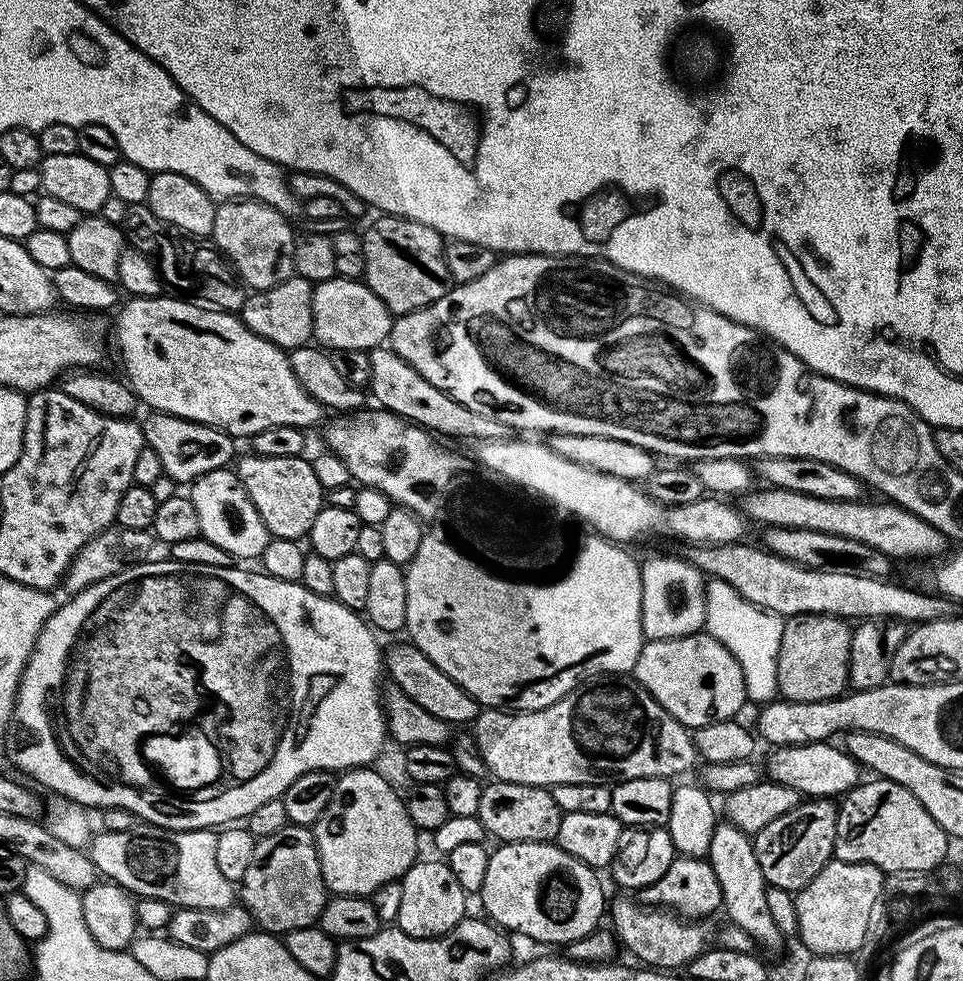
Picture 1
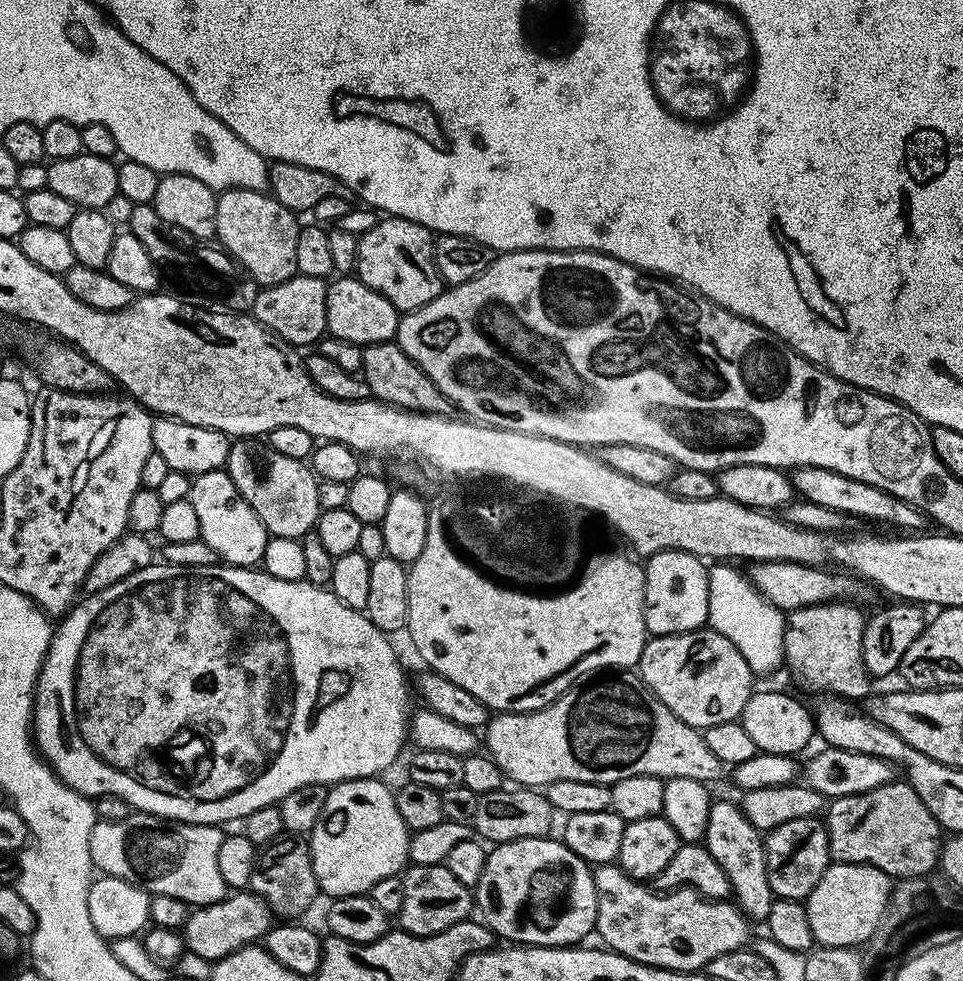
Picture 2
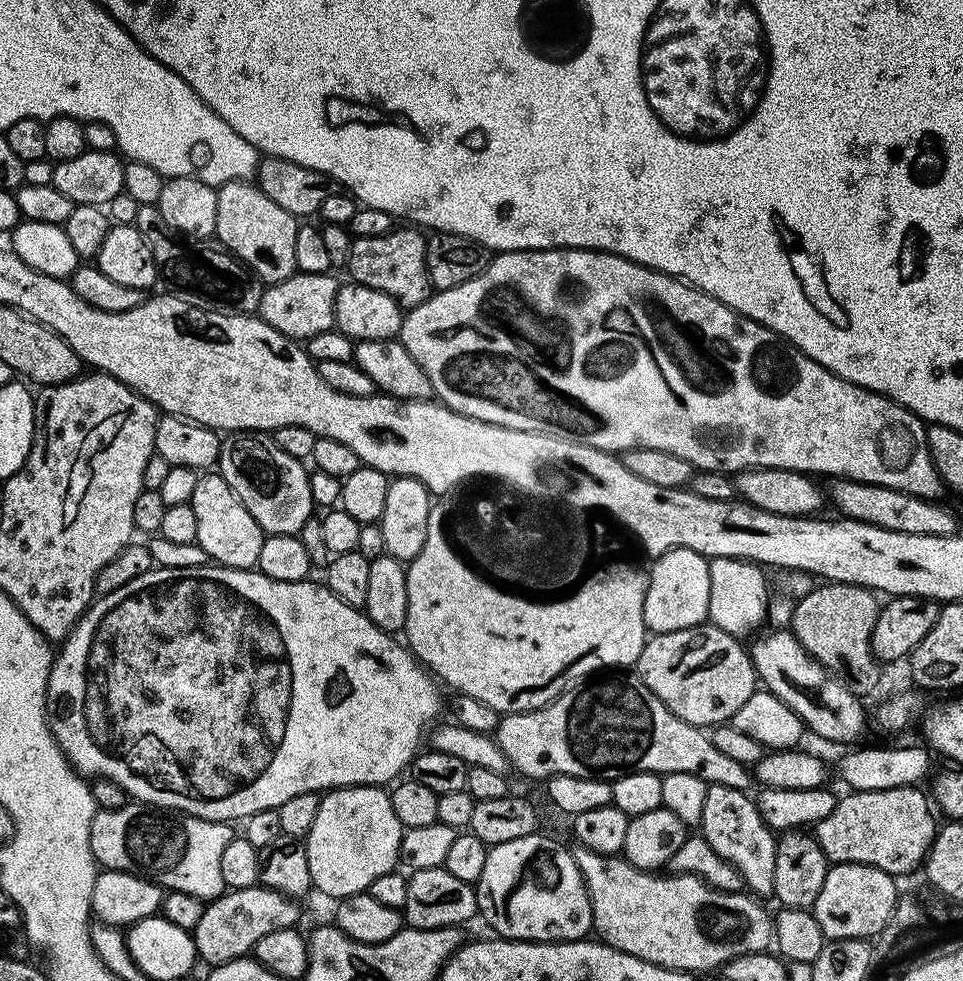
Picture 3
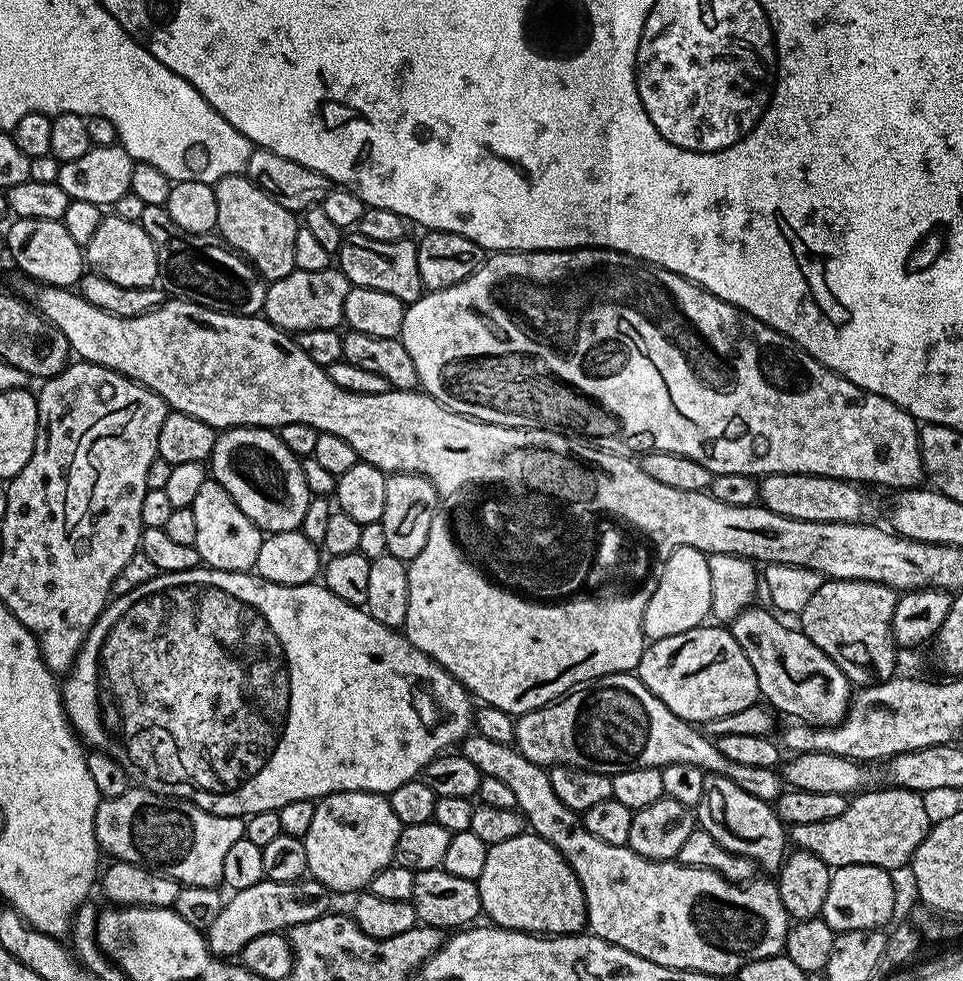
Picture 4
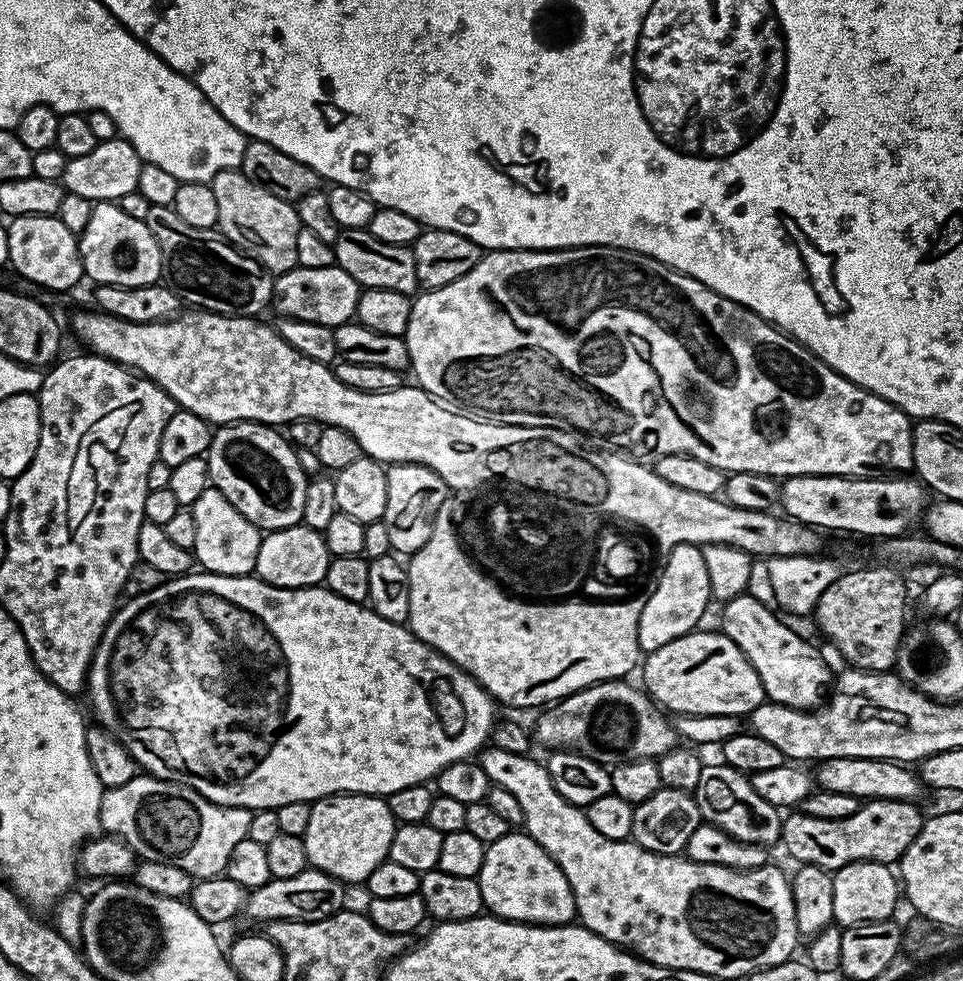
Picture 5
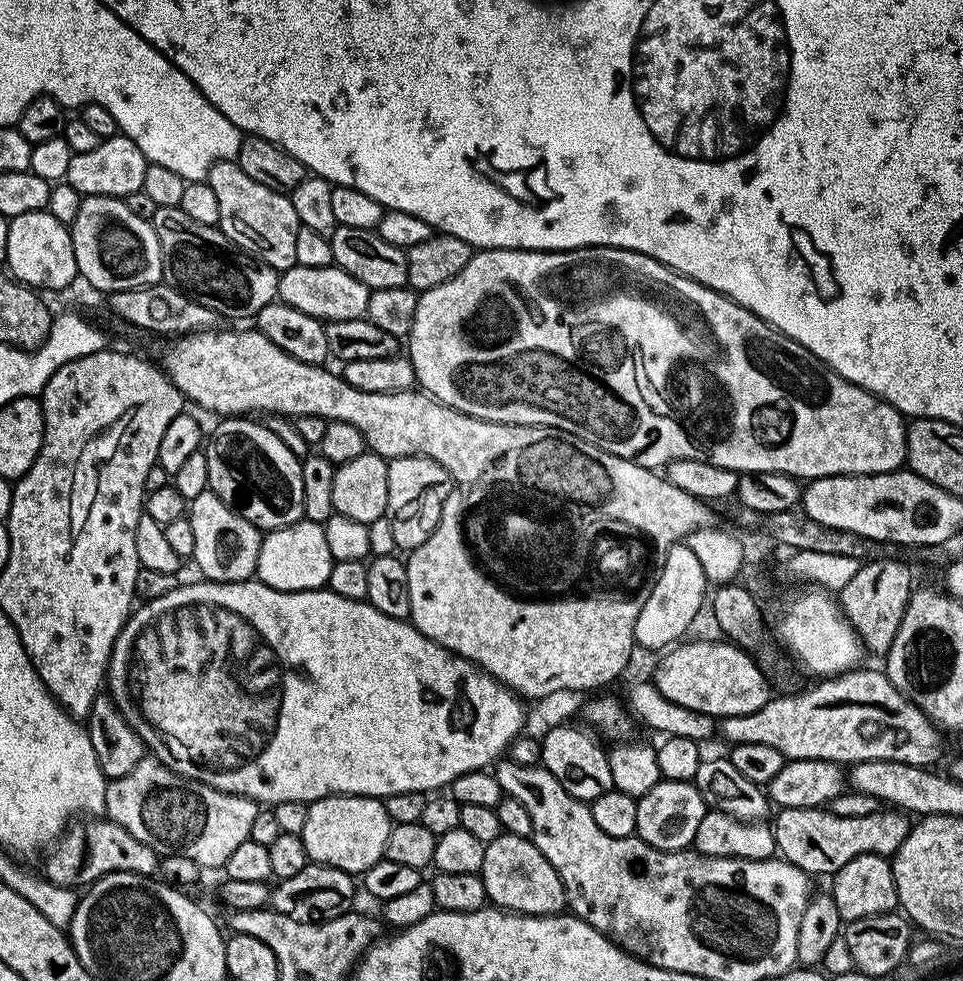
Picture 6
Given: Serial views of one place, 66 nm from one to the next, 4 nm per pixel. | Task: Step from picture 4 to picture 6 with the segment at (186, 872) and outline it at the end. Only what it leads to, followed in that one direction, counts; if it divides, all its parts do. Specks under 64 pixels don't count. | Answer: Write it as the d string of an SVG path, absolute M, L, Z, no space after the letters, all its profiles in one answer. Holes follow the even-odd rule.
M146 758L117 780L107 781L104 811L107 819L130 830L138 842L150 846L157 857L190 858L202 870L223 869L237 846L248 840L258 811L255 800L223 792L170 770L155 758Z

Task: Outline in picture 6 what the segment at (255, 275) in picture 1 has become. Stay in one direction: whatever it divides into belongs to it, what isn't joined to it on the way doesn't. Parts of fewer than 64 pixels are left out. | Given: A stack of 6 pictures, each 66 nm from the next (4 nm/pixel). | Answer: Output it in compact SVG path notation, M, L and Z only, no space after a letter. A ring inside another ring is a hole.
M220 160L210 166L206 182L218 197L218 227L232 244L237 244L243 252L250 253L254 259L278 273L297 264L298 230L302 225L298 214L294 214L291 195L253 182L247 174L242 174L235 160Z

